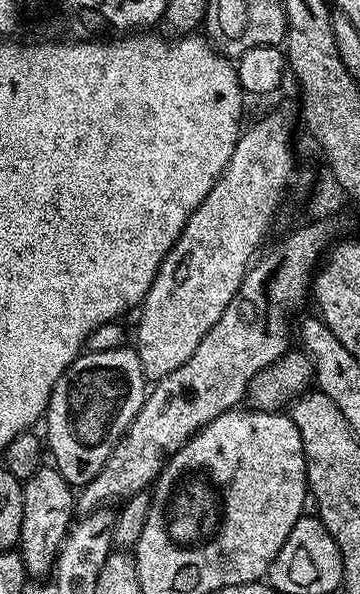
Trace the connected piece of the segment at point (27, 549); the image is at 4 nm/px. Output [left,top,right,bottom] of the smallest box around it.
[16,466,76,577]

